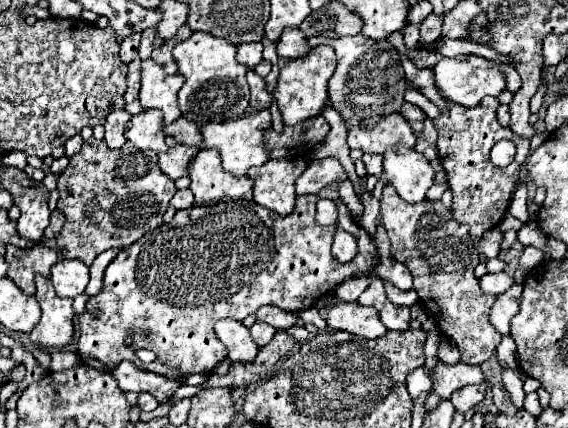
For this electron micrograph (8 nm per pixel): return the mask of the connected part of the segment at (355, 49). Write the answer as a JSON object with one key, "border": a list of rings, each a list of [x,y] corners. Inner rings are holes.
{"border":[[[358,34],[336,39],[310,37],[307,43],[311,47],[326,44],[336,50],[338,66],[328,82],[328,102],[344,118],[348,130],[360,124],[376,124],[376,120],[400,110],[404,104],[406,78],[400,62],[400,52],[388,40],[370,40]]]}

